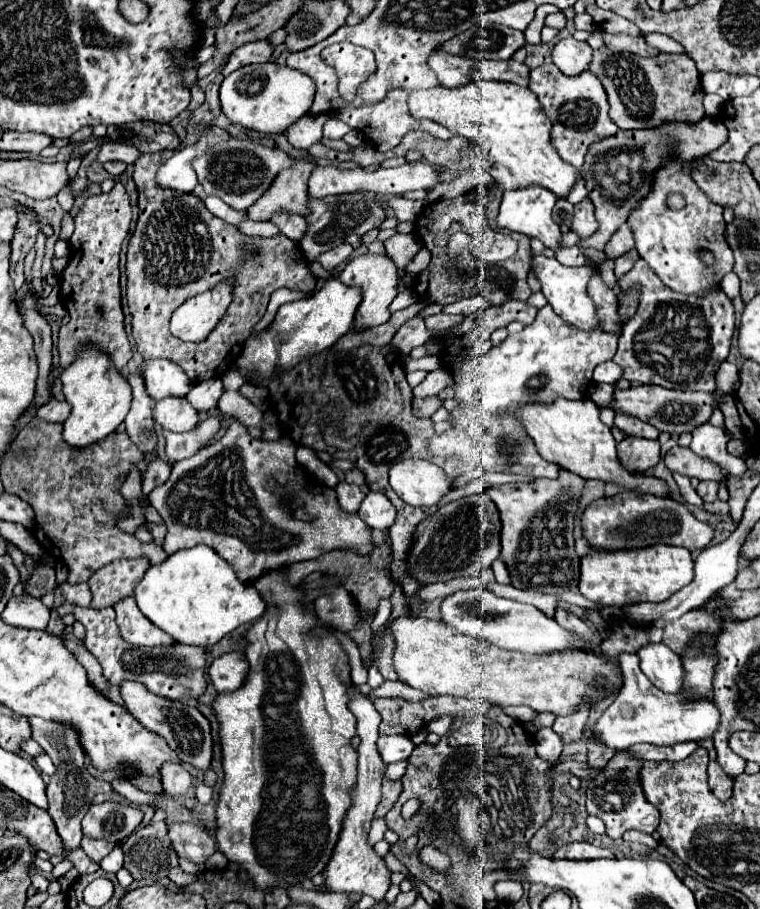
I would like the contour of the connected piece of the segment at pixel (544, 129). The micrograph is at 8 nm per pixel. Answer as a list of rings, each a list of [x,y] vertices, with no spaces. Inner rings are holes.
[[[470,81],[462,87],[430,87],[410,91],[408,111],[414,119],[430,119],[452,133],[470,141],[470,161],[478,169],[492,175],[498,189],[518,189],[528,185],[542,185],[566,197],[578,179],[580,171],[562,161],[550,143],[550,121],[546,119],[538,97],[528,89],[514,83],[498,81]]]

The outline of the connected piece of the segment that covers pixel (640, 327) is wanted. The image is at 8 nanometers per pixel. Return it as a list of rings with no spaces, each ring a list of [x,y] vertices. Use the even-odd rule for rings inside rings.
[[[638,259],[626,275],[618,277],[618,285],[624,293],[640,291],[638,309],[626,319],[614,355],[614,363],[624,369],[624,379],[666,389],[716,391],[714,375],[718,365],[728,357],[736,329],[734,307],[722,287],[716,285],[706,295],[682,295],[670,291],[644,259]]]

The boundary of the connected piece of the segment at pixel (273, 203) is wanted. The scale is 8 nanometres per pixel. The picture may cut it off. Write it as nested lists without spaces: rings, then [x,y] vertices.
[[[296,157],[292,167],[280,171],[274,177],[270,189],[248,209],[250,219],[268,221],[274,211],[290,211],[298,215],[306,215],[308,207],[308,177],[314,171],[316,163],[308,157]]]

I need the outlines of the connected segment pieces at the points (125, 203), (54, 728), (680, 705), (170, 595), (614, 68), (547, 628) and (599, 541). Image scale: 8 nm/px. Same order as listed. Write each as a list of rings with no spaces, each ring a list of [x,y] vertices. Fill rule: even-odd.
[[[116,181],[114,189],[110,193],[88,197],[86,203],[82,205],[82,209],[78,211],[78,215],[74,217],[74,233],[68,241],[70,263],[62,273],[62,285],[60,285],[60,303],[66,307],[66,311],[70,315],[70,323],[62,325],[62,329],[58,333],[60,365],[64,369],[68,367],[68,363],[72,363],[78,357],[76,347],[86,345],[86,343],[96,345],[100,351],[104,351],[112,359],[116,369],[122,369],[132,357],[130,341],[128,341],[126,331],[124,331],[124,315],[122,315],[122,307],[120,307],[120,285],[118,285],[118,279],[120,279],[120,247],[122,247],[122,241],[130,233],[130,221],[132,221],[130,197],[128,197],[128,193],[120,181]]]
[[[38,717],[30,719],[32,725],[32,739],[36,743],[40,743],[40,747],[52,757],[54,765],[56,765],[56,773],[52,775],[50,785],[46,787],[46,795],[48,795],[48,813],[56,823],[58,835],[64,841],[64,847],[74,849],[80,845],[82,841],[82,829],[80,829],[80,821],[86,815],[88,807],[92,805],[92,799],[96,793],[116,793],[110,783],[106,781],[96,781],[84,767],[84,751],[78,743],[78,735],[72,727],[64,727],[60,723],[54,721],[44,721]]]
[[[620,655],[620,669],[624,675],[624,685],[614,699],[614,703],[604,711],[598,723],[592,727],[592,733],[612,749],[626,749],[636,743],[652,743],[652,745],[674,745],[682,741],[696,741],[712,737],[720,723],[720,711],[710,697],[684,697],[684,695],[668,695],[658,691],[646,679],[640,669],[638,655]]]
[[[206,545],[176,551],[164,563],[152,565],[134,589],[134,599],[140,611],[174,641],[200,647],[212,647],[224,635],[260,619],[266,611],[258,589],[252,583],[242,583],[234,575],[234,567]]]
[[[608,47],[596,49],[590,71],[604,83],[610,103],[610,119],[620,129],[652,129],[662,121],[692,121],[704,117],[700,73],[686,55],[658,53],[656,57],[640,57],[632,53],[614,53]]]
[[[484,587],[464,589],[464,591],[456,591],[448,595],[440,603],[440,619],[464,635],[484,639],[502,649],[520,651],[520,653],[540,655],[540,653],[552,653],[552,651],[562,651],[562,649],[574,649],[574,645],[576,647],[582,645],[582,641],[576,641],[568,631],[564,631],[554,619],[546,617],[534,605],[498,597]]]
[[[620,491],[612,497],[602,497],[590,503],[582,515],[582,527],[584,537],[598,549],[634,549],[664,543],[696,551],[704,549],[714,537],[714,529],[708,523],[698,521],[684,503],[672,497],[656,497],[640,491]]]

